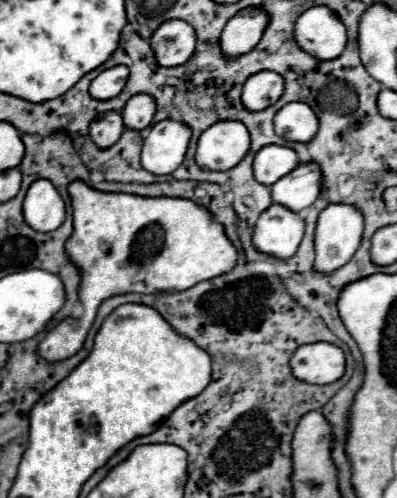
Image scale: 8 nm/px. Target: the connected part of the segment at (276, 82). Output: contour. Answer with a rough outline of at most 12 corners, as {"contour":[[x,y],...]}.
{"contour":[[258,71],[244,83],[242,103],[250,111],[274,105],[284,77]]}

